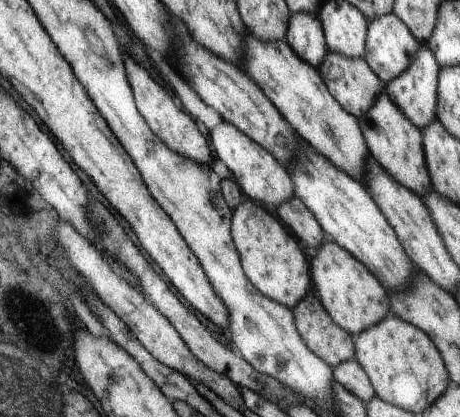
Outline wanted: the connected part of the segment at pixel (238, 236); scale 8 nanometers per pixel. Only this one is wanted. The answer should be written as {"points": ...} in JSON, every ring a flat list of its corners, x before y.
{"points":[[248,198,242,201,233,211,233,241,237,243,237,251,241,251,241,263,245,263,245,271,249,271,249,279,261,293,287,307,293,307,309,285,309,263,305,253,299,249,297,241,285,231,285,227,267,213,261,205,255,205]]}

